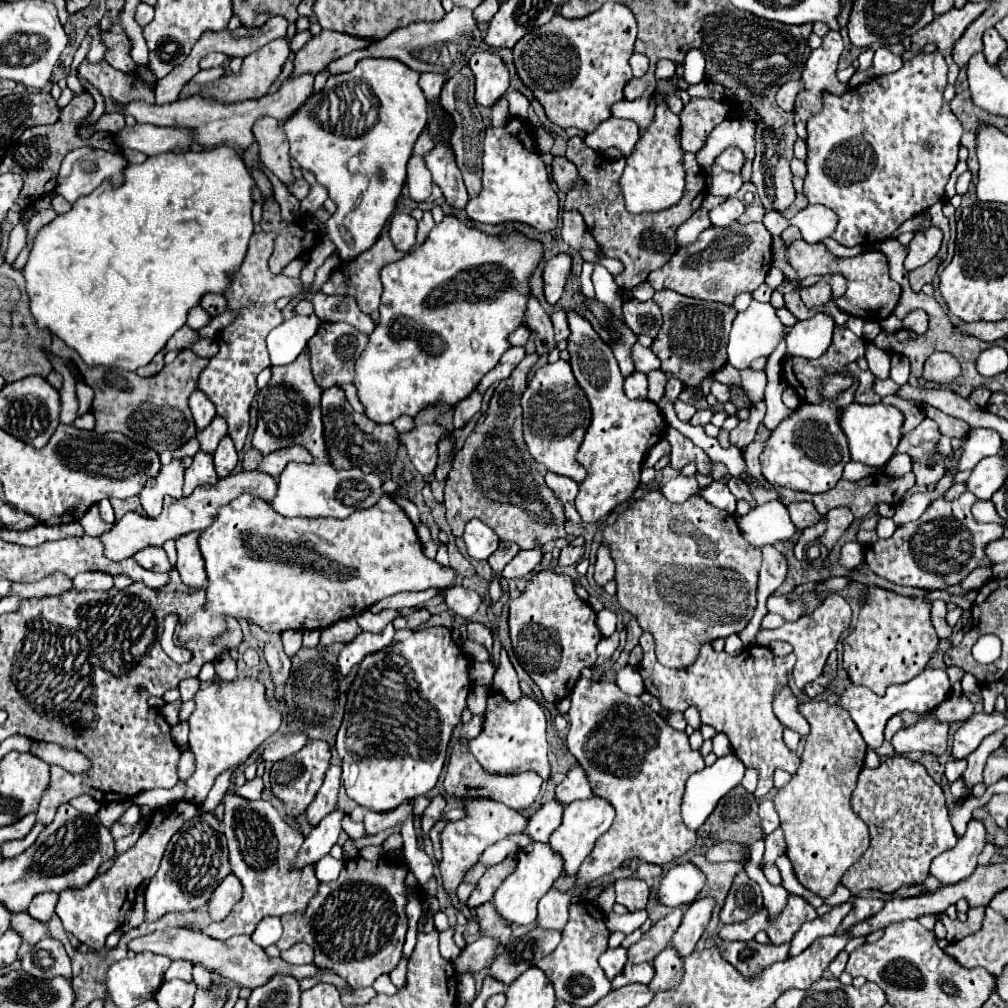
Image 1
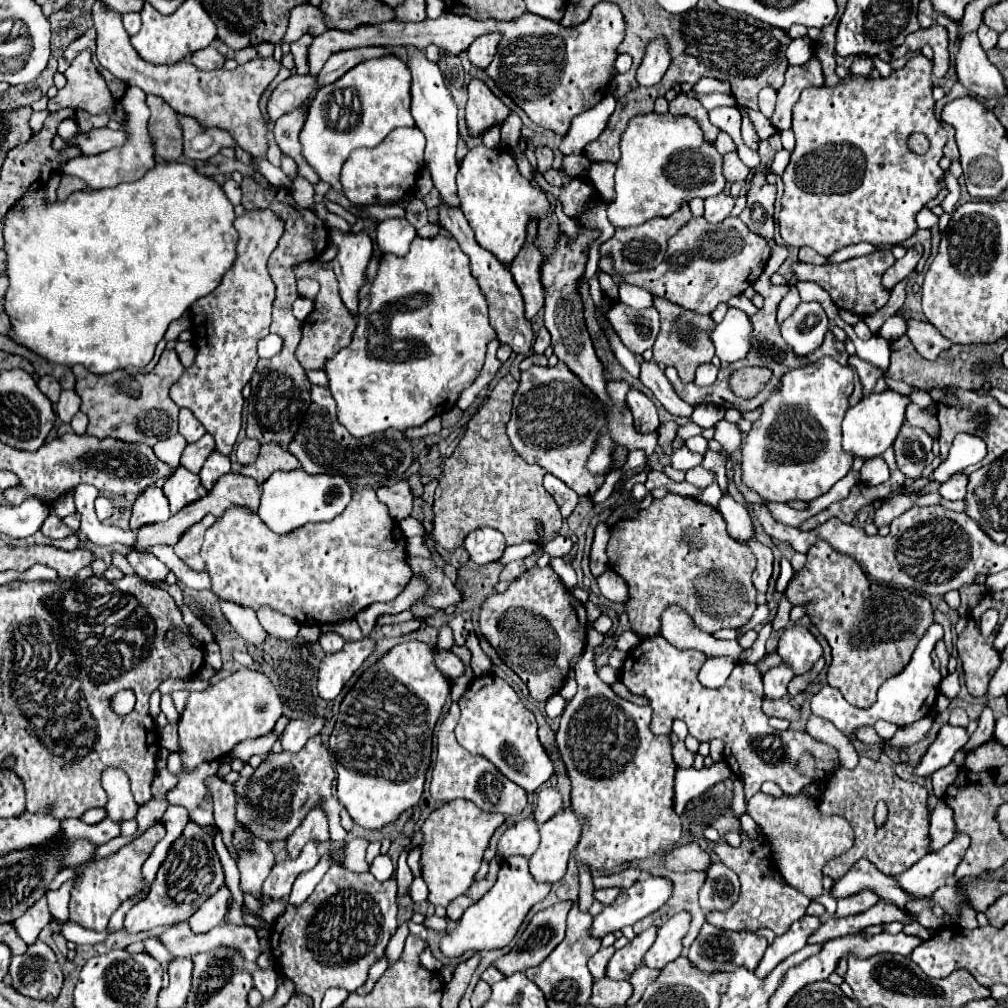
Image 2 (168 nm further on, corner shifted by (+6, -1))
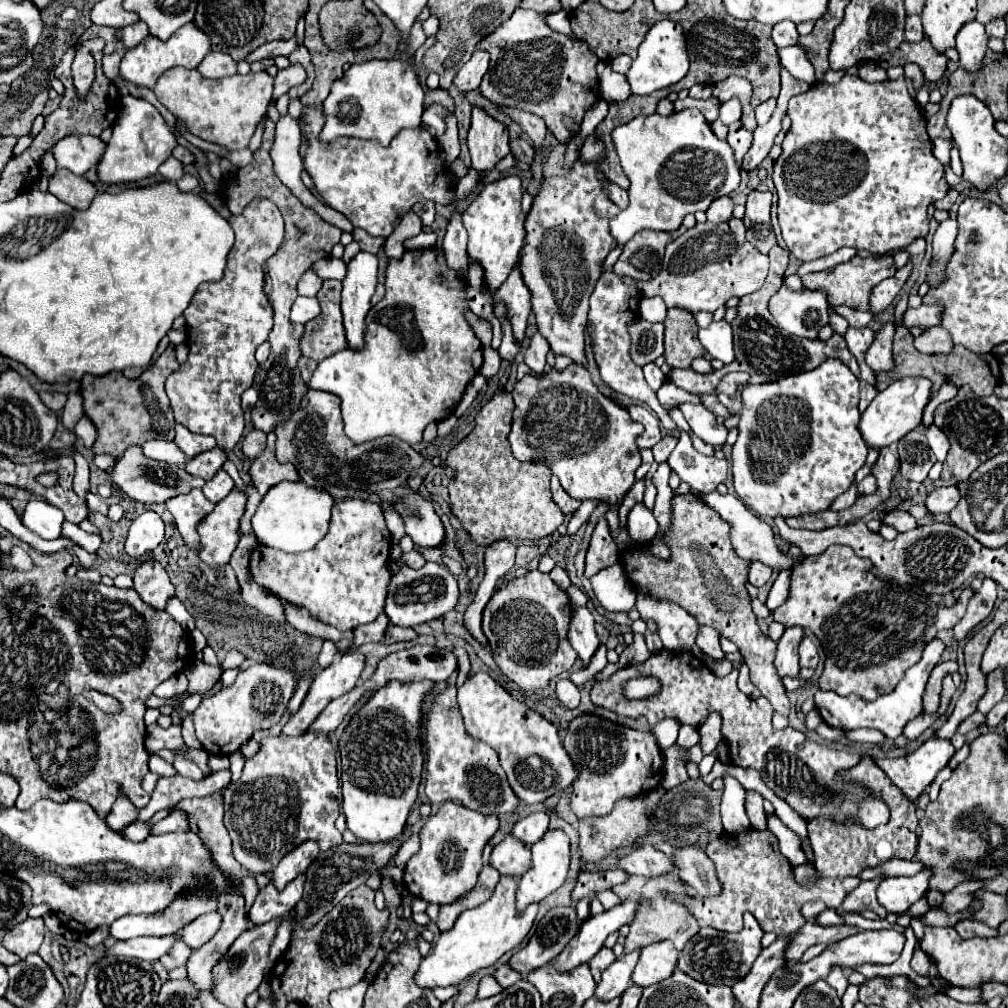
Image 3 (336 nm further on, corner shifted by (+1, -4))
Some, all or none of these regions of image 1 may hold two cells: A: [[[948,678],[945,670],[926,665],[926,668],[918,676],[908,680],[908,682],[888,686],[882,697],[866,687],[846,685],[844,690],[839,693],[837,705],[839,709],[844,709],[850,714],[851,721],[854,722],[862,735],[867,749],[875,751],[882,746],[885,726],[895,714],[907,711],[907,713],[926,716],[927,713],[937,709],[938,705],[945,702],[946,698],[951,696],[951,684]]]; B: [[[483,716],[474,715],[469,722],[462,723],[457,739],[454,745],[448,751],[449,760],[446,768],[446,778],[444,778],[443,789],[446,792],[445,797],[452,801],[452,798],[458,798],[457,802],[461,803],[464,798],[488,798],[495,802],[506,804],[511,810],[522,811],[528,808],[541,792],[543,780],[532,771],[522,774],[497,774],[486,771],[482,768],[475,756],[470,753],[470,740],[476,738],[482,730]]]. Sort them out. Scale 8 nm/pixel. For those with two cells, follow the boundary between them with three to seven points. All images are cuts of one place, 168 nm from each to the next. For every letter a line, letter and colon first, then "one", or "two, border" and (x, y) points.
A: one
B: one

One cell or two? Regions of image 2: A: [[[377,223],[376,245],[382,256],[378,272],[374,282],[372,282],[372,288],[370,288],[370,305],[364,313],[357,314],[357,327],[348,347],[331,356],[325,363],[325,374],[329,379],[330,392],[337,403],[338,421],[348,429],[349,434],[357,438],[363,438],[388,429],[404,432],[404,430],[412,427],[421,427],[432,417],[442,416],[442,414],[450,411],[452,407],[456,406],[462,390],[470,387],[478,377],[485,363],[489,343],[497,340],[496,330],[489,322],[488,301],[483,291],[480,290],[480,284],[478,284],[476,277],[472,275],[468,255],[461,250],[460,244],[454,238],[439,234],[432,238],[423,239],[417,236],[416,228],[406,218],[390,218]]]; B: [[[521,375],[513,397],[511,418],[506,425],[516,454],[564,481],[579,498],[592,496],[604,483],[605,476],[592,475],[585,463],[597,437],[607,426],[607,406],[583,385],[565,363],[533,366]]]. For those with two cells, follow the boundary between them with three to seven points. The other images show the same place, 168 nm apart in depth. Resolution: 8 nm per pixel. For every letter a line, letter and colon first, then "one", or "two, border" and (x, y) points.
A: two, border (416, 235), (409, 244), (409, 250), (405, 254), (398, 255), (386, 252), (382, 255)
B: one

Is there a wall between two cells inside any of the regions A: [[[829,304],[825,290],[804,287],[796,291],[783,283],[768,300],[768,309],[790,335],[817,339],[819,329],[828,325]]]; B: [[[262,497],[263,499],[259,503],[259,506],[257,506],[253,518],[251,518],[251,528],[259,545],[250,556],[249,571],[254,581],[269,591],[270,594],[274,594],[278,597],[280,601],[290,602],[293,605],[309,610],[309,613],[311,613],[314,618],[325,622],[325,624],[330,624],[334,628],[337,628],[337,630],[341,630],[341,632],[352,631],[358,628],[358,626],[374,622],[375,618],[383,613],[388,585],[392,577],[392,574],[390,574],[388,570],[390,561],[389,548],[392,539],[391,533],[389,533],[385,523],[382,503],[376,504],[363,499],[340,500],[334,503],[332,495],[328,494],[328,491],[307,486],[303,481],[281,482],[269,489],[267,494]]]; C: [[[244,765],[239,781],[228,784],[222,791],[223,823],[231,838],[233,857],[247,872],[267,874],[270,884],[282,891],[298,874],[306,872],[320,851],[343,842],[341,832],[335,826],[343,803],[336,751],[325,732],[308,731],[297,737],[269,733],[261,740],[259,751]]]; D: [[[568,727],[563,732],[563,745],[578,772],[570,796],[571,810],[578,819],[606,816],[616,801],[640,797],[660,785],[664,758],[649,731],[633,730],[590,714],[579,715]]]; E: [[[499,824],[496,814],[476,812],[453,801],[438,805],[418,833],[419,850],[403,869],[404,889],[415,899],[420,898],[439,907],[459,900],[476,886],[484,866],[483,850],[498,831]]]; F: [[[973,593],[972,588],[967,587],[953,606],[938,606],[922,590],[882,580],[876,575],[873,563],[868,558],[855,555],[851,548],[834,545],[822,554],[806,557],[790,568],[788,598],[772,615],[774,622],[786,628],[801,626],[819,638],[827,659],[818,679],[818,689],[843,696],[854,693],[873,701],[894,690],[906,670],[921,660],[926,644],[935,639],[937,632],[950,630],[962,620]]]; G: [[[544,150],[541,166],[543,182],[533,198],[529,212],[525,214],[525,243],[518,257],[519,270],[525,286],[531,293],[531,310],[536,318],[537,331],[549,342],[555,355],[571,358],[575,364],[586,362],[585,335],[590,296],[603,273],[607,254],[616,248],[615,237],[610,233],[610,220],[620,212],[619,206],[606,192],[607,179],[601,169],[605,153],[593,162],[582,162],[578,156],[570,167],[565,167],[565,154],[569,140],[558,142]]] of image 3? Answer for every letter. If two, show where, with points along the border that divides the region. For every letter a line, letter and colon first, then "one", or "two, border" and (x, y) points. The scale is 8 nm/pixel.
A: one
B: two, border (334, 503), (326, 534), (312, 547), (285, 552), (267, 545), (259, 546)
C: two, border (320, 850), (313, 839), (306, 839), (287, 853), (267, 874)
D: one
E: one
F: one
G: one

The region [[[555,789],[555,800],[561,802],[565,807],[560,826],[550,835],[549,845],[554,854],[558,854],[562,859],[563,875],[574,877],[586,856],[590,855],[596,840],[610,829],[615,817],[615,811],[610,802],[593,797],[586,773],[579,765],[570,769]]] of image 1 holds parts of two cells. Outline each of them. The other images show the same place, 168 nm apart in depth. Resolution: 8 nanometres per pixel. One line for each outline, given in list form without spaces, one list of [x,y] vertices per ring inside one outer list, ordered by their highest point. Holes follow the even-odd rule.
[[[579,765],[570,769],[565,778],[556,786],[556,798],[562,805],[569,805],[571,802],[577,800],[585,800],[587,798],[593,798],[591,793],[591,786],[586,778],[584,769]]]
[[[587,798],[565,805],[560,826],[549,839],[550,849],[562,859],[563,875],[574,877],[578,873],[582,862],[594,848],[596,840],[610,829],[614,817],[614,807],[602,798]]]

